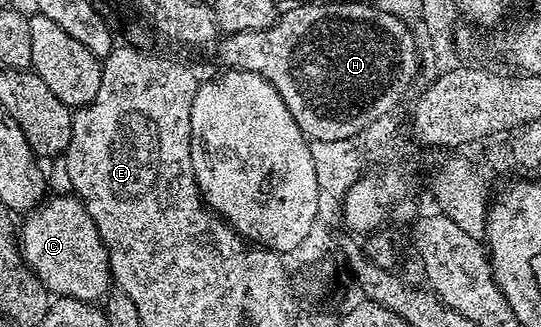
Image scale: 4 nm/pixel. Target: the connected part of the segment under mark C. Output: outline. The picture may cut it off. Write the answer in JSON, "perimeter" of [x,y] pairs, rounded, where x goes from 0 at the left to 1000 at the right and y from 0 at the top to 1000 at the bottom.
{"perimeter":[[[98,593],[94,602],[83,606],[79,621],[61,633],[43,661],[43,670],[44,685],[39,679],[33,694],[37,774],[44,783],[46,804],[57,817],[61,835],[78,859],[78,872],[87,878],[98,905],[150,914],[153,927],[168,930],[176,930],[198,905],[211,865],[207,826],[200,807],[200,765],[192,755],[189,725],[166,664],[166,651],[139,593]]]}

